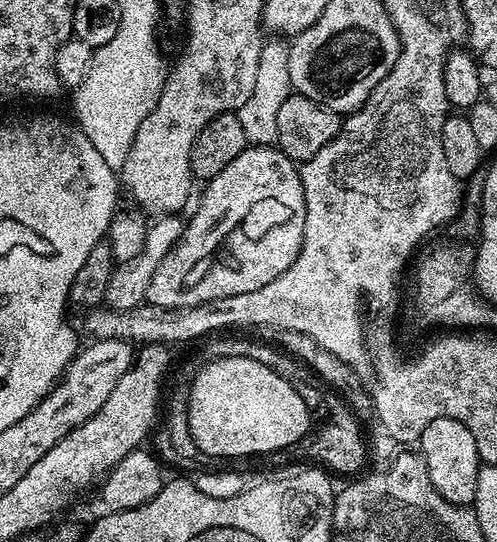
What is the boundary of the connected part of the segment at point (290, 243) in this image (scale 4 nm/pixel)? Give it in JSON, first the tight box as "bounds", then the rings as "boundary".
{"bounds":[145,146,305,311],"boundary":[[[246,146],[245,151],[239,153],[239,157],[235,157],[235,161],[231,161],[231,165],[227,165],[227,169],[223,169],[223,173],[219,173],[215,178],[208,180],[204,187],[205,192],[201,195],[201,204],[198,205],[193,220],[184,226],[176,247],[167,253],[167,257],[163,257],[163,261],[155,271],[155,277],[151,277],[151,285],[147,289],[145,297],[154,307],[167,311],[179,311],[182,307],[214,303],[217,299],[226,299],[239,293],[255,293],[255,289],[263,289],[263,285],[271,285],[271,281],[275,281],[275,277],[287,273],[287,269],[291,269],[295,257],[299,257],[299,249],[303,241],[303,225],[305,224],[305,198],[303,197],[301,172],[298,164],[288,159],[276,146]]]}

